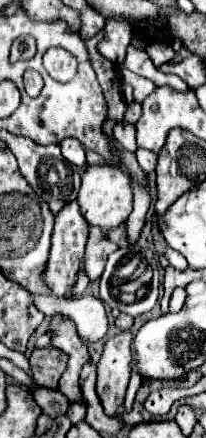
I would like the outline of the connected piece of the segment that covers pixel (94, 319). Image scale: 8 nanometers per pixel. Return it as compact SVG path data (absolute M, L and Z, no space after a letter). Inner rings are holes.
M30 293L30 297L32 297L32 303L38 307L38 311L42 311L46 317L54 315L54 311L68 315L68 317L76 323L78 335L80 335L82 339L94 343L94 341L100 341L100 339L106 337L106 331L108 331L108 317L106 317L104 303L102 303L100 299L88 297L88 295L84 295L84 297L80 297L80 299L54 299L54 297L46 297L46 295L34 297L32 293Z

